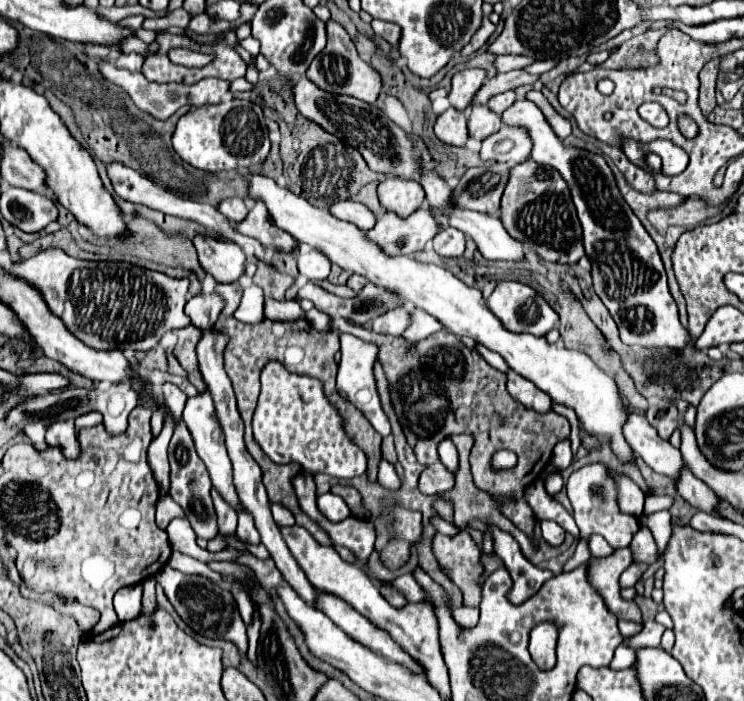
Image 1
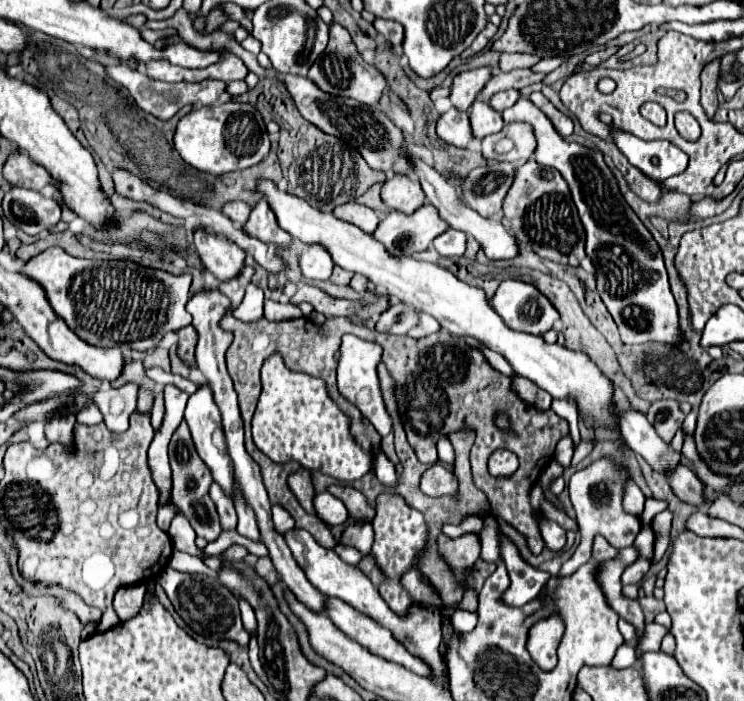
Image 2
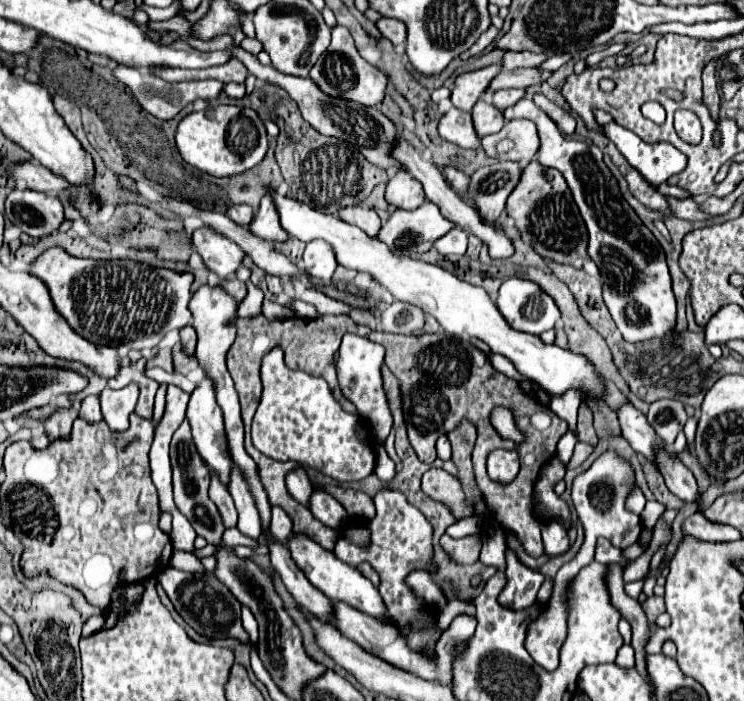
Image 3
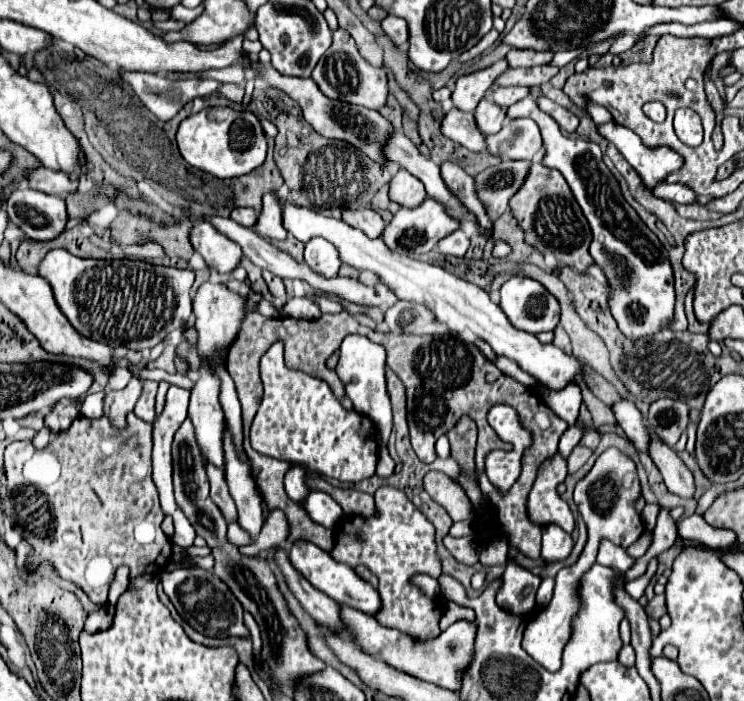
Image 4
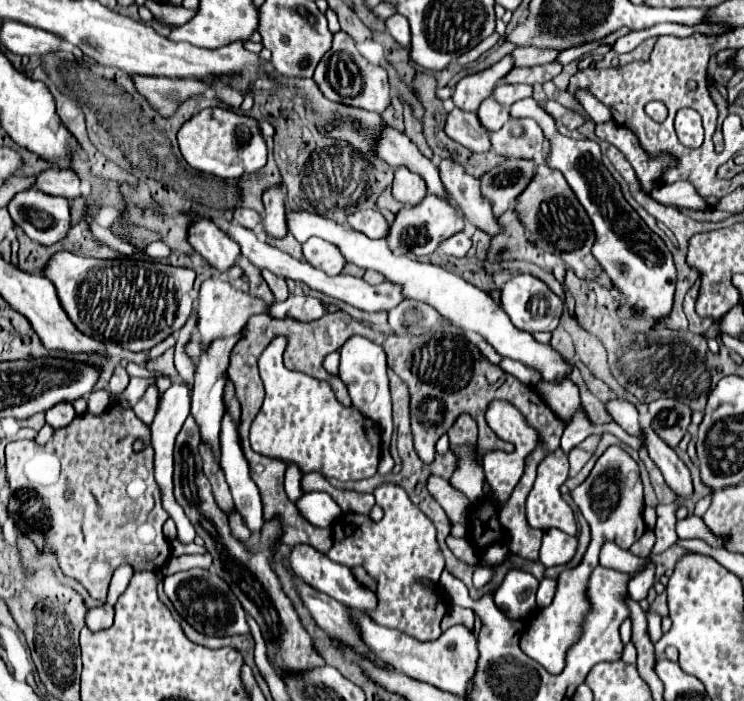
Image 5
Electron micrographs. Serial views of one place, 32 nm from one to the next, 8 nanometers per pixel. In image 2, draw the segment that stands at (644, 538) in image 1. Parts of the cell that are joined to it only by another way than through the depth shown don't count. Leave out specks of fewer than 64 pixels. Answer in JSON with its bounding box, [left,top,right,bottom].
[634,528,654,560]

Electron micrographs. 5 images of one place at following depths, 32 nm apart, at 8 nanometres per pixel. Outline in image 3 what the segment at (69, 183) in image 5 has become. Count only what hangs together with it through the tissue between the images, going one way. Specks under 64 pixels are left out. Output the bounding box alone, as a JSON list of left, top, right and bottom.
[8,162,70,198]

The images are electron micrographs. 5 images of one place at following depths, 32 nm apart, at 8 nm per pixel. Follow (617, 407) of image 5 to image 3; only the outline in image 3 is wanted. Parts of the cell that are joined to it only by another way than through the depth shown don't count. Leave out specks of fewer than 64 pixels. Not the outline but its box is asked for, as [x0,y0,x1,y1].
[618,402,662,462]

